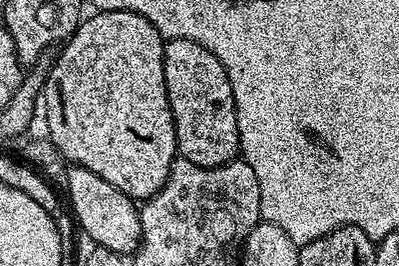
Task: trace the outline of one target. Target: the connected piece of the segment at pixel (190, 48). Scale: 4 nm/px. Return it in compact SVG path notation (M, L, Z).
M169 38L164 43L164 75L179 157L202 168L214 168L233 161L240 154L236 101L232 95L232 85L226 76L226 67L220 63L218 56L214 56L194 40Z

